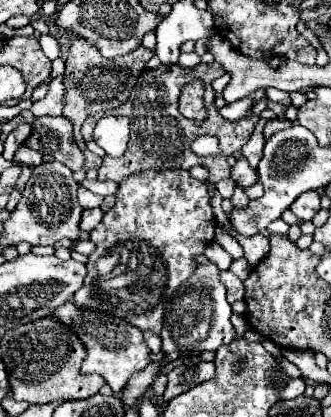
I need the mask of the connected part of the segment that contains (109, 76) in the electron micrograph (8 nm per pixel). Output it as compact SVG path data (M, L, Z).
M73 39L71 47L69 47L69 57L65 61L65 75L63 75L63 83L65 83L65 103L63 103L63 117L71 119L73 123L73 137L75 143L79 145L79 149L85 153L85 171L89 169L97 169L101 165L101 157L91 153L83 141L79 129L83 125L83 121L91 115L91 113L109 113L111 109L119 107L125 103L125 99L129 97L133 85L137 83L137 77L141 75L141 71L145 69L147 61L153 57L153 51L145 49L145 47L137 47L135 51L131 51L125 57L115 57L115 59L103 59L99 55L99 51L85 39Z

